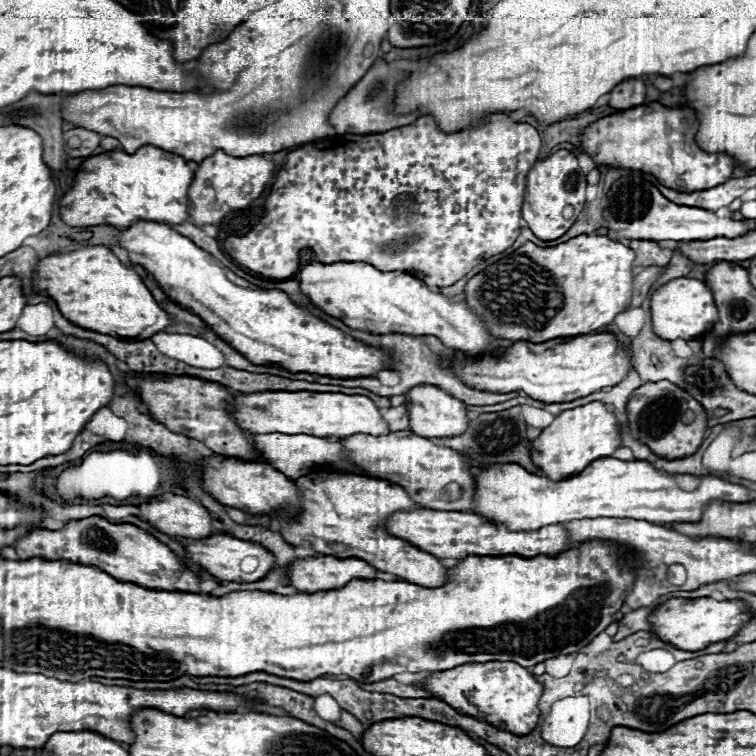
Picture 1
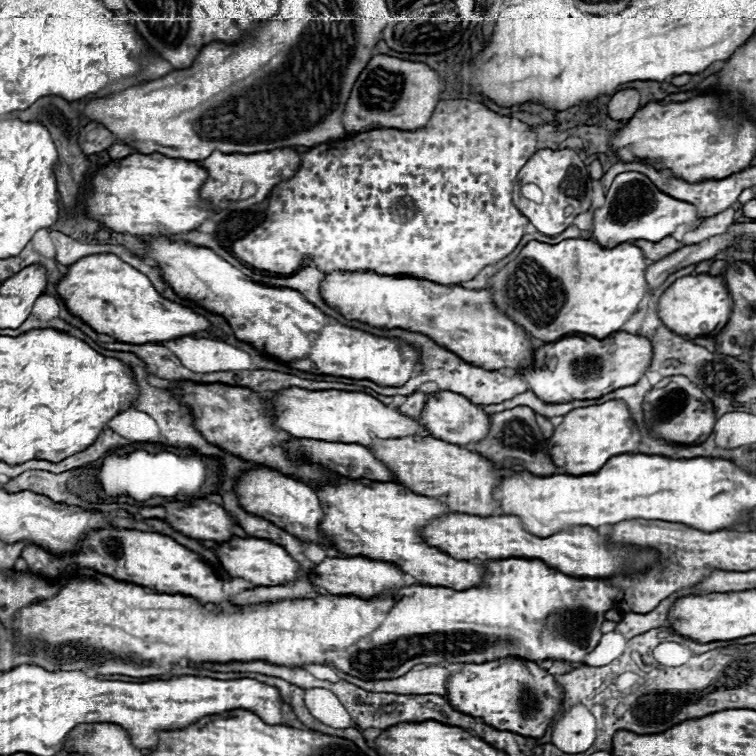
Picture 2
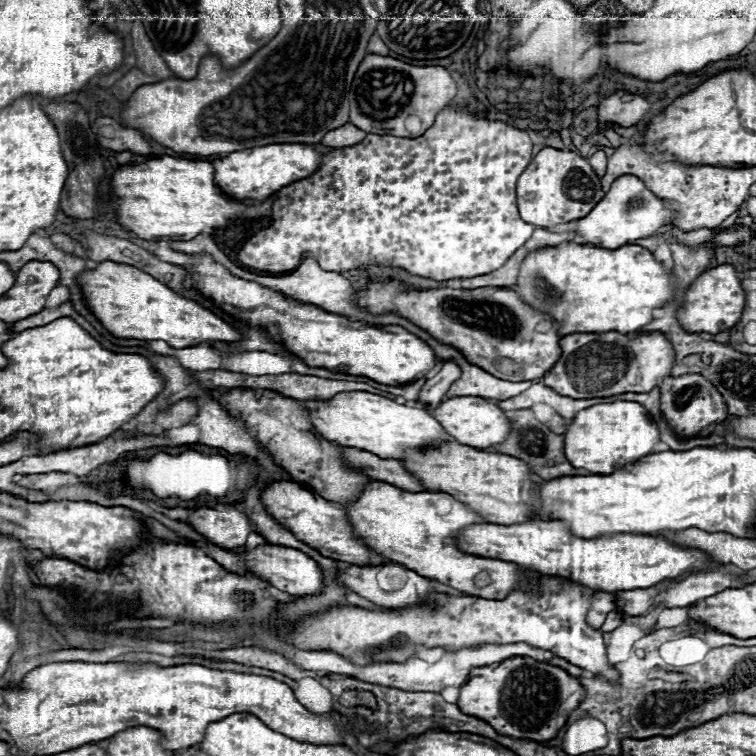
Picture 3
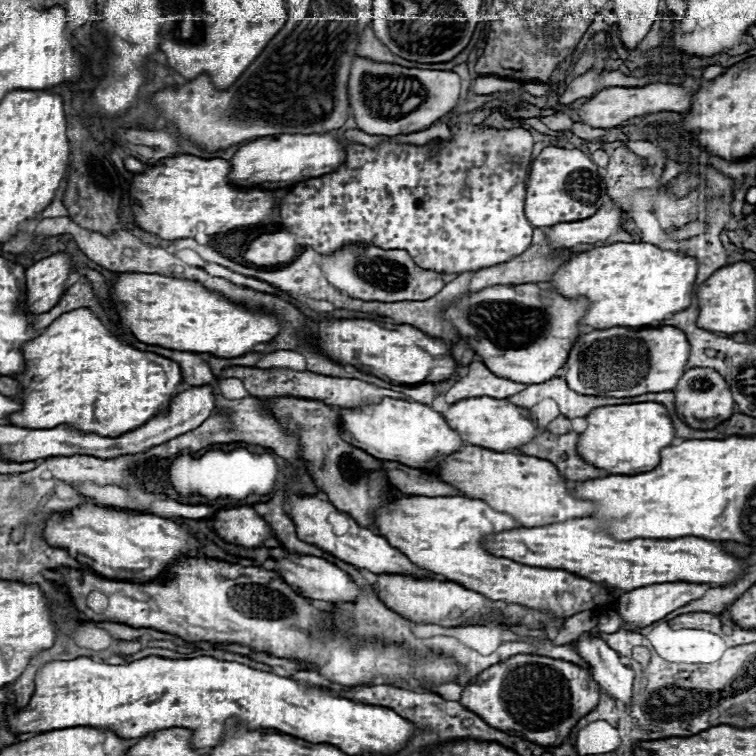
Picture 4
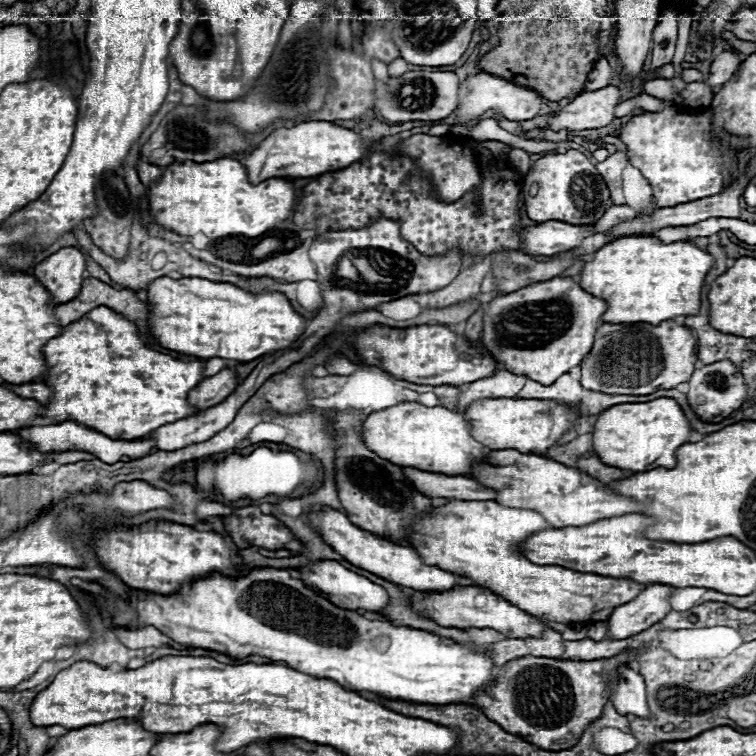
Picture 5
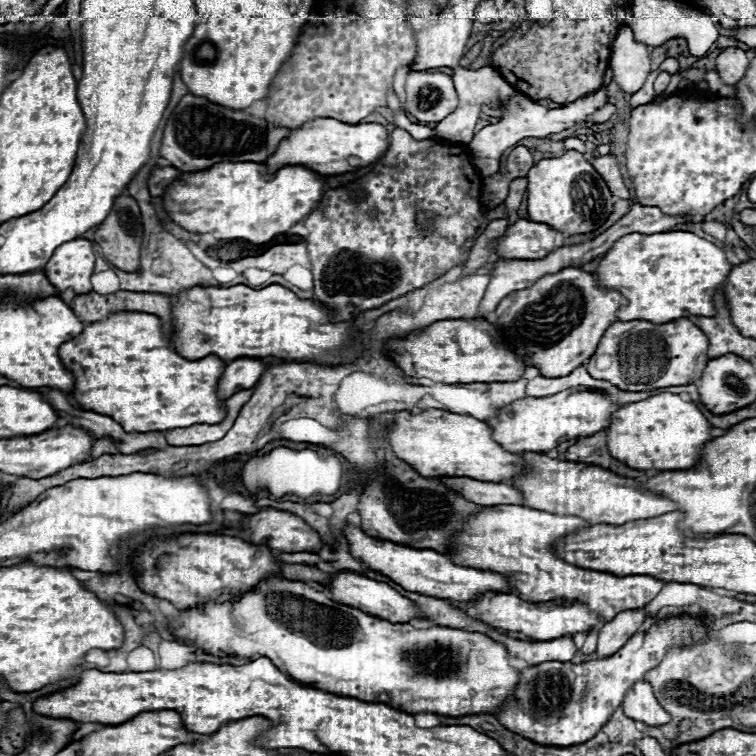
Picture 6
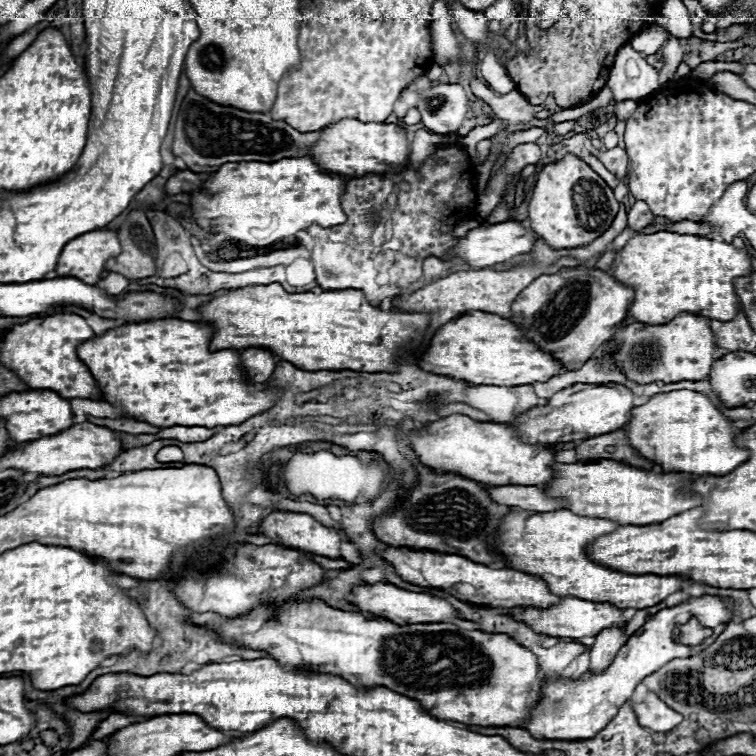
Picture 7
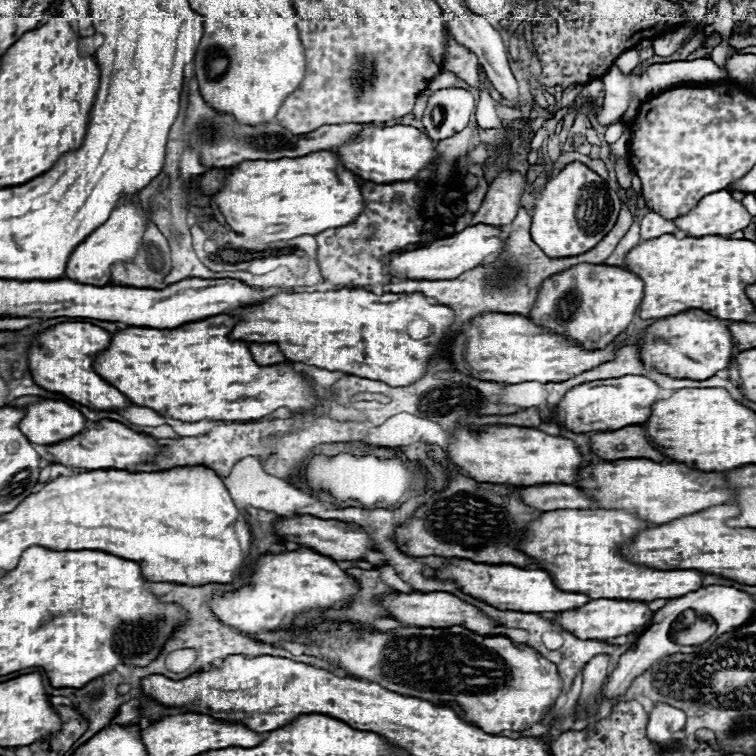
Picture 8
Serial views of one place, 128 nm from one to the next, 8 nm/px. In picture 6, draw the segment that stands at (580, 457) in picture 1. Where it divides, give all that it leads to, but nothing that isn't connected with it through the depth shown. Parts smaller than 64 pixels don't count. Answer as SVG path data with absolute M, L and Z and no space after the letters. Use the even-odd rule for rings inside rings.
M658 394L640 402L630 402L612 412L610 426L606 428L606 446L612 458L624 462L626 466L636 466L636 470L688 470L696 466L700 450L712 440L712 426L704 418L704 414L696 408L696 404L682 400L678 394Z

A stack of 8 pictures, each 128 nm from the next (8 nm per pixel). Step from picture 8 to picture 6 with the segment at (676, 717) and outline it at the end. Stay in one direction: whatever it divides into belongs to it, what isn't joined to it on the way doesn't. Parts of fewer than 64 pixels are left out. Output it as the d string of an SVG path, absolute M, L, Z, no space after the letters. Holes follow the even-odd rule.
M638 680L624 696L622 710L628 718L640 720L646 726L662 726L670 722L670 716L662 710L658 700L654 698L652 686L644 680Z

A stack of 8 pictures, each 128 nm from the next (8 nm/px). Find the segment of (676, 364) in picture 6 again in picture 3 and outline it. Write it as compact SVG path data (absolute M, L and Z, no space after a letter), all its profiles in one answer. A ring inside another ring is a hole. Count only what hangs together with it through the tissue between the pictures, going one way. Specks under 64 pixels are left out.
M608 332L608 334L568 334L560 340L562 356L542 376L542 384L560 396L584 400L604 398L624 392L650 392L656 378L670 376L672 346L662 332Z

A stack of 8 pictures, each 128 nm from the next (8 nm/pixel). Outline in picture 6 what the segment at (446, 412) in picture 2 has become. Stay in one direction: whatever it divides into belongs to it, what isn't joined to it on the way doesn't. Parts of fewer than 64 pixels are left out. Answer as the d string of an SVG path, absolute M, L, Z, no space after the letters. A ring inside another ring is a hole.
M564 390L554 396L524 398L520 402L512 402L500 408L498 414L486 422L492 428L494 442L498 442L508 452L548 452L560 442L604 430L616 408L618 404L610 402L608 396L600 392Z

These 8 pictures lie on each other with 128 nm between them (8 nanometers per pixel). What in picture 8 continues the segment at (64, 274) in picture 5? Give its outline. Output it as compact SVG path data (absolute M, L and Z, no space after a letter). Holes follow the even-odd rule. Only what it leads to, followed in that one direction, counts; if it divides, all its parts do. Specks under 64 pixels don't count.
M124 200L118 208L110 214L108 222L98 226L84 242L80 242L66 264L66 276L78 280L82 284L92 286L106 286L110 284L110 266L114 262L130 262L136 256L136 248L140 246L140 238L144 232L146 222L150 222L150 212L144 212L134 206L132 200Z

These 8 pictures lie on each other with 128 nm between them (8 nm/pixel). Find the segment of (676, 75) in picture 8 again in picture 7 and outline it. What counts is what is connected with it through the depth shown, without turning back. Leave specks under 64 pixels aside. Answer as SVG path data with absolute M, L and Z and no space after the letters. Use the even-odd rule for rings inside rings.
M630 42L618 50L606 84L614 92L616 102L642 100L660 88L656 68L652 68L644 56L630 46Z

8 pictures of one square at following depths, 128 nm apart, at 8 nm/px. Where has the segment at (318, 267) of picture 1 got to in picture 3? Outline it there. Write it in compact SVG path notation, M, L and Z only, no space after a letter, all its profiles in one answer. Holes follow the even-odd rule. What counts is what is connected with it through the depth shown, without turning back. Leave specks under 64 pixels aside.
M368 282L364 290L354 290L354 304L366 308L370 314L394 312L428 334L440 344L448 344L460 350L474 366L484 368L496 378L510 382L538 380L560 358L558 326L548 318L532 310L514 290L486 286L486 288L428 288L416 290L400 286L396 282Z

